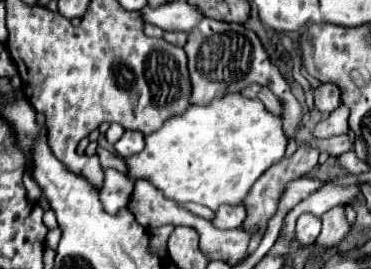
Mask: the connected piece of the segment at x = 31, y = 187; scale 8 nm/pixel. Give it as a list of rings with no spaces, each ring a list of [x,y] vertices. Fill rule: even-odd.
[[[24,173],[23,175],[23,184],[27,191],[27,198],[31,203],[37,202],[41,196],[42,191],[40,187],[33,181],[29,173]]]

